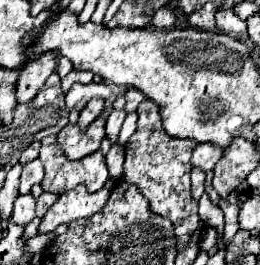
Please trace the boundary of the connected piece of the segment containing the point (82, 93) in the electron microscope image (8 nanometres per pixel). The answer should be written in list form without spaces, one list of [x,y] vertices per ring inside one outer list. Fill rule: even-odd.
[[[90,82],[90,84],[74,84],[70,92],[66,94],[66,108],[68,110],[82,110],[88,100],[92,98],[108,98],[110,96],[110,86],[106,82]]]

